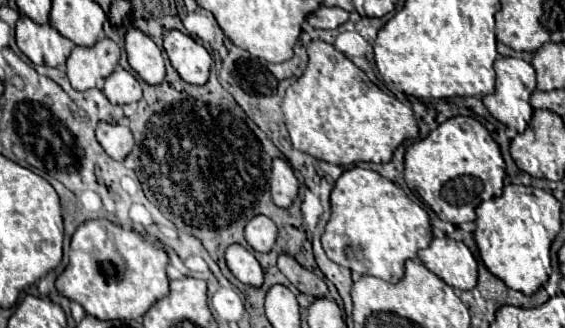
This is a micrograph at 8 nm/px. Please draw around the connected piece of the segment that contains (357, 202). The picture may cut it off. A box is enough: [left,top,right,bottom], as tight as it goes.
[321,167,431,283]

